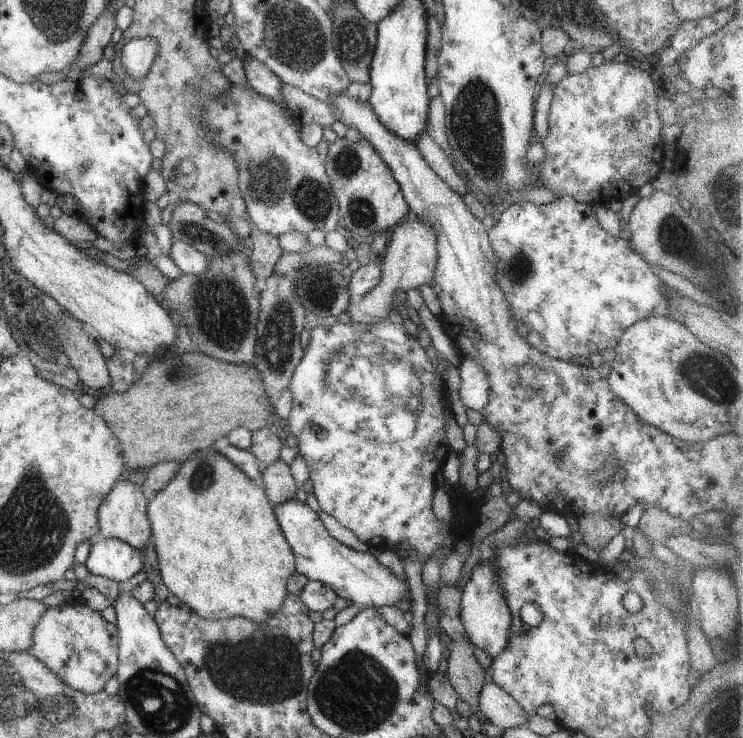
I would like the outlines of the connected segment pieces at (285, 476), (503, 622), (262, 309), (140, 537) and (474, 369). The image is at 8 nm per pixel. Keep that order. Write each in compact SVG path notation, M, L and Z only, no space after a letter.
M281 459L263 467L258 483L271 506L295 499L296 490L300 487L291 477L289 466Z
M480 559L472 568L471 576L463 586L463 591L460 592L458 613L459 621L463 626L464 635L468 638L468 642L482 649L491 658L500 654L507 646L511 625L510 611L494 582L492 562L493 559Z
M270 275L265 279L265 288L258 294L258 316L254 329L256 340L251 366L258 373L271 406L287 389L293 370L303 357L299 335L305 314L295 299L290 278Z
M118 481L111 488L111 491L103 498L98 507L97 537L113 537L139 552L143 551L143 546L147 544L147 538L149 538L149 522L146 518L147 500L141 493L143 489L143 487L128 481Z
M468 355L460 356L457 368L460 384L458 396L462 401L463 410L481 411L488 402L488 375L474 359Z

